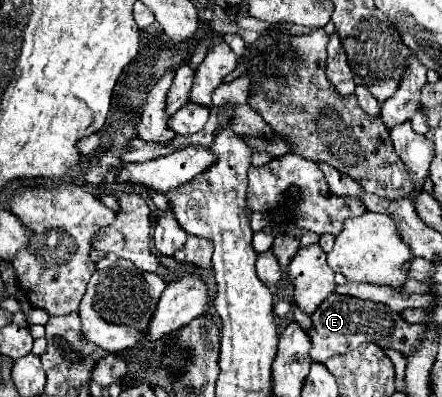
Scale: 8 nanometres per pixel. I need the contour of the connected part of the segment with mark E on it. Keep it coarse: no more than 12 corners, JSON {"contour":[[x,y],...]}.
{"contour":[[328,295],[308,331],[316,363],[376,343],[408,355],[424,325]]}

